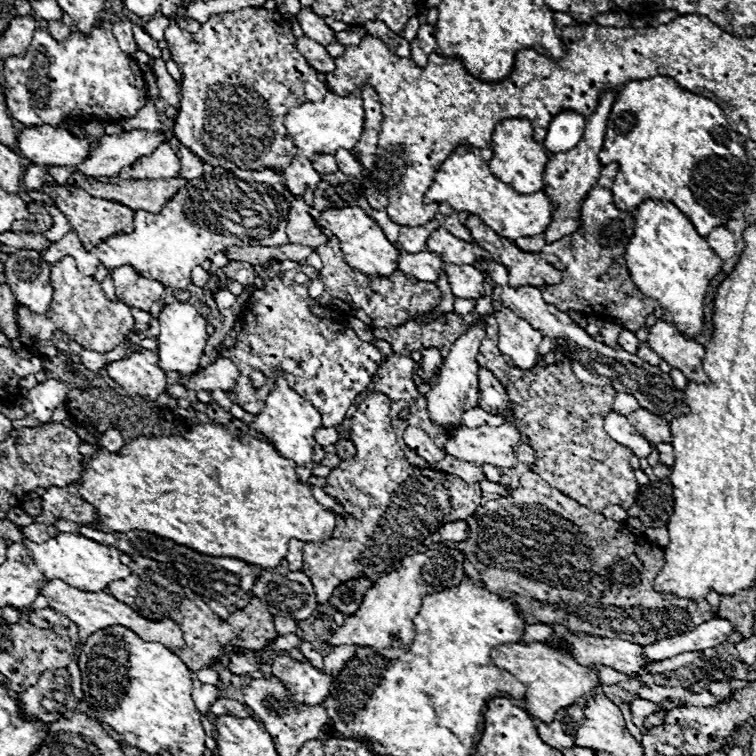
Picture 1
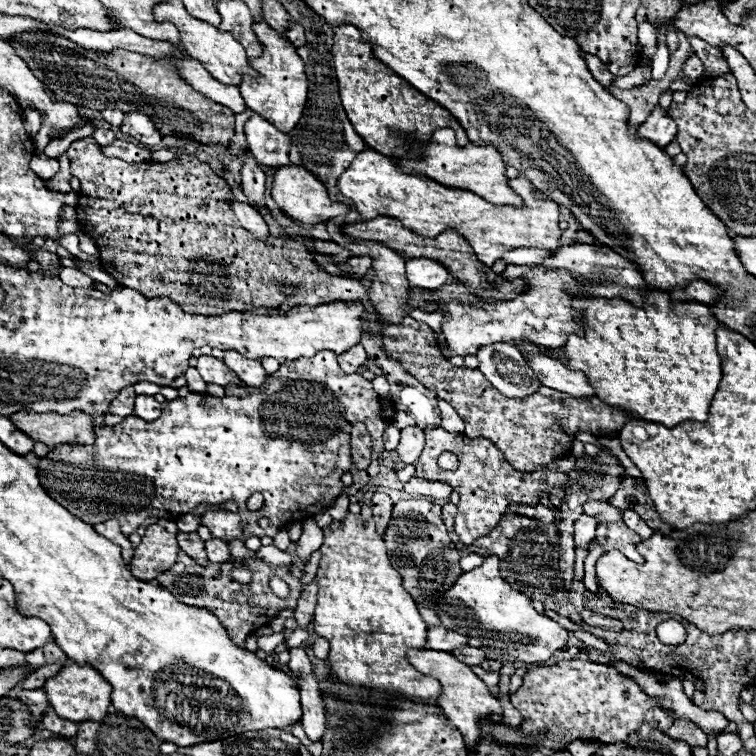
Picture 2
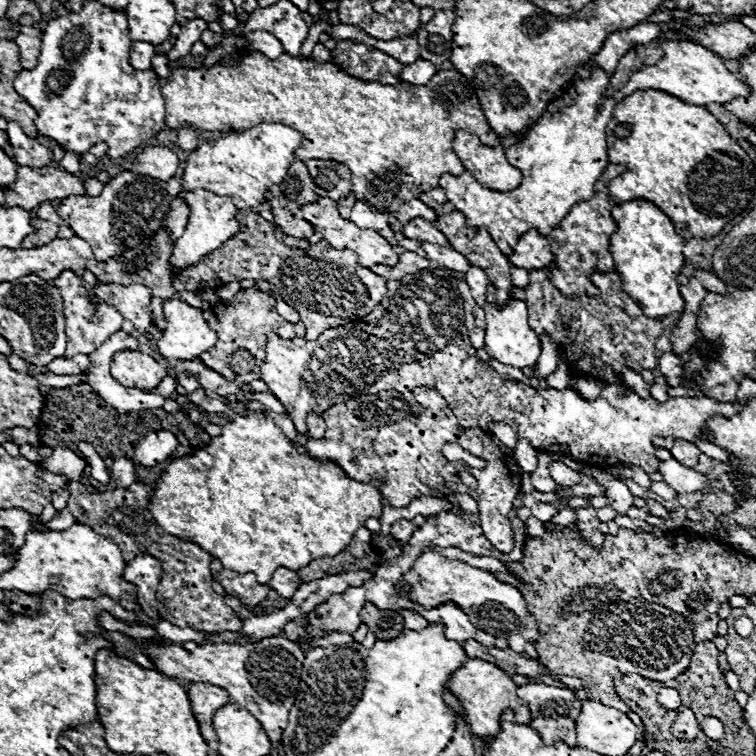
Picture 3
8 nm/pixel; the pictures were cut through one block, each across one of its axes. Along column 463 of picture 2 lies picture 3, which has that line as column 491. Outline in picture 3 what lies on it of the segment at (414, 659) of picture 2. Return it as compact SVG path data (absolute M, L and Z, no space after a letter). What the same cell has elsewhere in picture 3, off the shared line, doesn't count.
M470 658L466 664L462 664L452 674L450 690L458 696L458 700L466 708L466 718L468 718L470 732L480 736L482 740L500 730L500 714L506 708L514 710L516 722L530 724L530 718L532 718L530 708L528 708L528 704L522 698L518 698L518 694L516 694L518 686L514 684L512 676L506 670L502 670L496 664L492 664L492 662L486 662L486 660L480 660L480 658Z

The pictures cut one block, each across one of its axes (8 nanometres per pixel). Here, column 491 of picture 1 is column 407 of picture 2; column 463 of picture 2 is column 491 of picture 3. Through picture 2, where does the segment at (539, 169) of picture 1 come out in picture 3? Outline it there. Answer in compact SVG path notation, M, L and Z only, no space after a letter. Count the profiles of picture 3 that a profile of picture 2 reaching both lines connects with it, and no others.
M456 132L452 144L462 166L486 188L508 192L522 182L522 172L514 168L500 146L486 146L476 134Z

